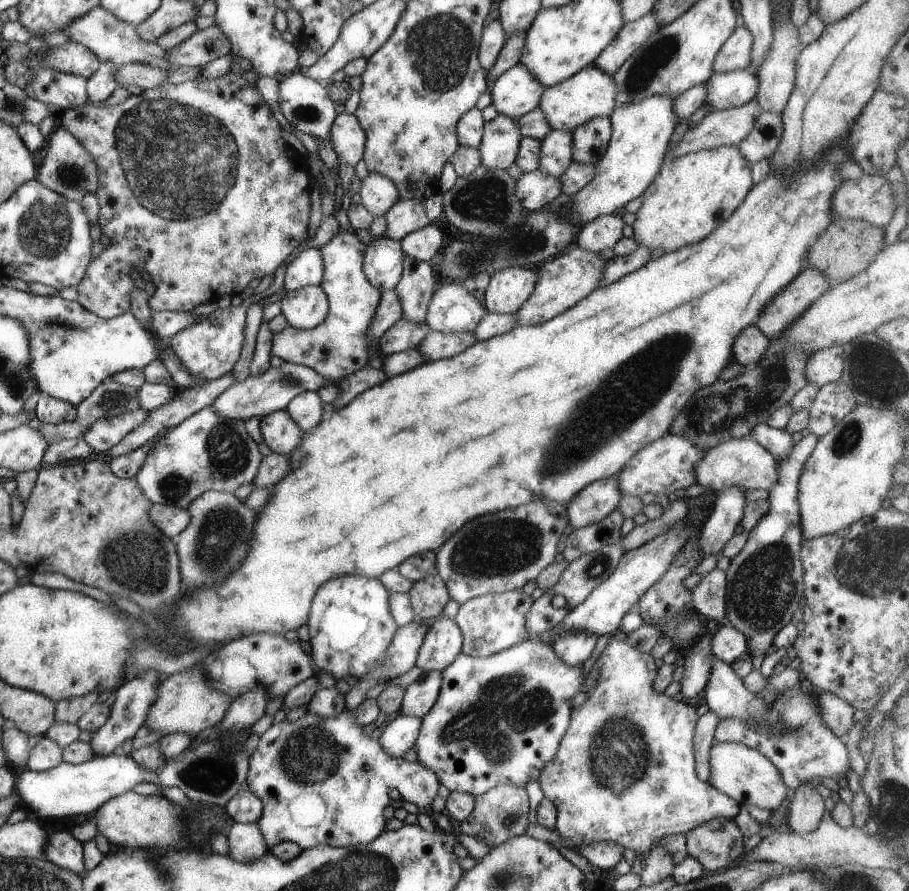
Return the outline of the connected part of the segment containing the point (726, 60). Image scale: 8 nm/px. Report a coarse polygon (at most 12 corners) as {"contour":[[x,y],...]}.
{"contour":[[743,25],[721,44],[714,73],[748,68],[753,34]]}

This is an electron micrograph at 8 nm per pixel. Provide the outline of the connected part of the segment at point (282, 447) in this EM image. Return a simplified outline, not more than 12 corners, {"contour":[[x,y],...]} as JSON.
{"contour":[[284,409],[261,418],[273,453],[288,456],[304,432]]}

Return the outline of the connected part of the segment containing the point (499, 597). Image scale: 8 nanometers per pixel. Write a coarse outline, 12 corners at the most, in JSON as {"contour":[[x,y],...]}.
{"contour":[[522,589],[461,604],[462,653],[486,658],[532,638]]}

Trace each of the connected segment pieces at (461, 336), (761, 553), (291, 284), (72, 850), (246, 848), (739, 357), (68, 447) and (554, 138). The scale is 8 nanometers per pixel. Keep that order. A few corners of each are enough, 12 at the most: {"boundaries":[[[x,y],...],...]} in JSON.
{"boundaries":[[[431,330],[417,349],[426,361],[460,354],[476,341],[473,332]],[[796,442],[730,561],[725,622],[765,654],[805,596]],[[307,246],[287,267],[285,289],[320,285],[320,248]],[[65,830],[49,833],[45,858],[77,875],[83,843]],[[234,823],[228,858],[250,863],[267,847],[258,823]],[[746,326],[734,342],[738,364],[754,367],[769,355],[769,338]],[[81,438],[50,443],[43,466],[83,461],[94,456]],[[551,130],[539,168],[559,179],[574,162],[572,133]]]}

